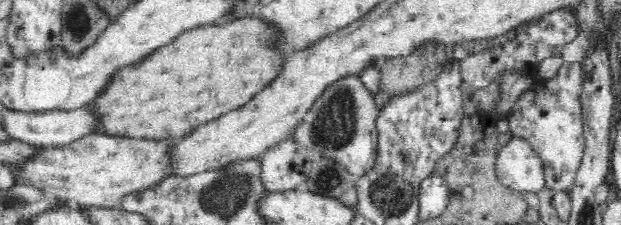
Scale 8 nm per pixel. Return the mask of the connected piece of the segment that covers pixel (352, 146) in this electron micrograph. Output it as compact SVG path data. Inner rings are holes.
M347 78L330 87L295 128L291 140L311 150L316 157L329 157L342 165L355 179L368 176L379 155L376 121L380 116L375 100L359 78Z

